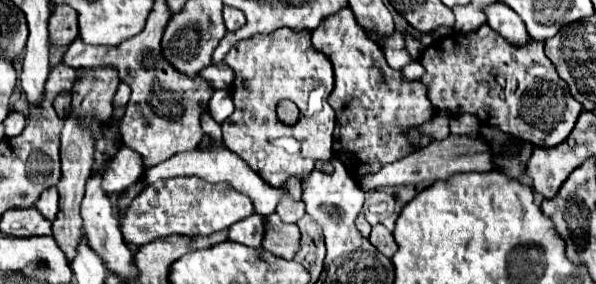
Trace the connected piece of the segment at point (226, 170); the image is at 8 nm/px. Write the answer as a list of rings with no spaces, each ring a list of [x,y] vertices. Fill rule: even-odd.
[[[213,146],[211,150],[191,150],[187,154],[175,154],[175,158],[169,158],[167,162],[161,162],[159,166],[153,166],[145,178],[149,184],[157,182],[157,180],[165,180],[165,178],[171,178],[171,176],[197,176],[197,178],[203,178],[207,182],[227,182],[231,184],[237,192],[245,194],[251,198],[253,206],[255,206],[255,212],[257,214],[271,214],[275,212],[279,200],[283,196],[291,196],[295,200],[301,200],[301,188],[299,188],[299,182],[291,182],[291,190],[271,190],[261,178],[259,174],[255,174],[237,154],[231,154],[231,150],[227,148],[217,148]]]

